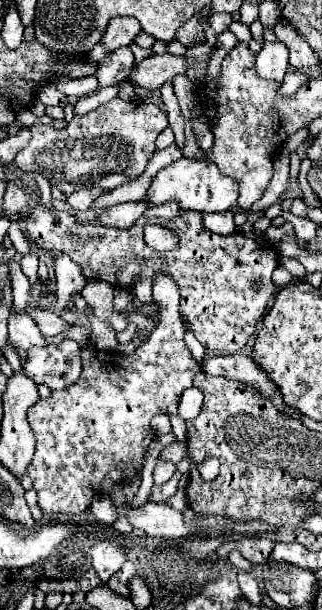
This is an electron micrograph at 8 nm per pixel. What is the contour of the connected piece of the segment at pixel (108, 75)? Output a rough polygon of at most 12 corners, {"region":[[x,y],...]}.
{"region":[[130,46],[118,48],[98,64],[100,86],[128,80],[134,66]]}

